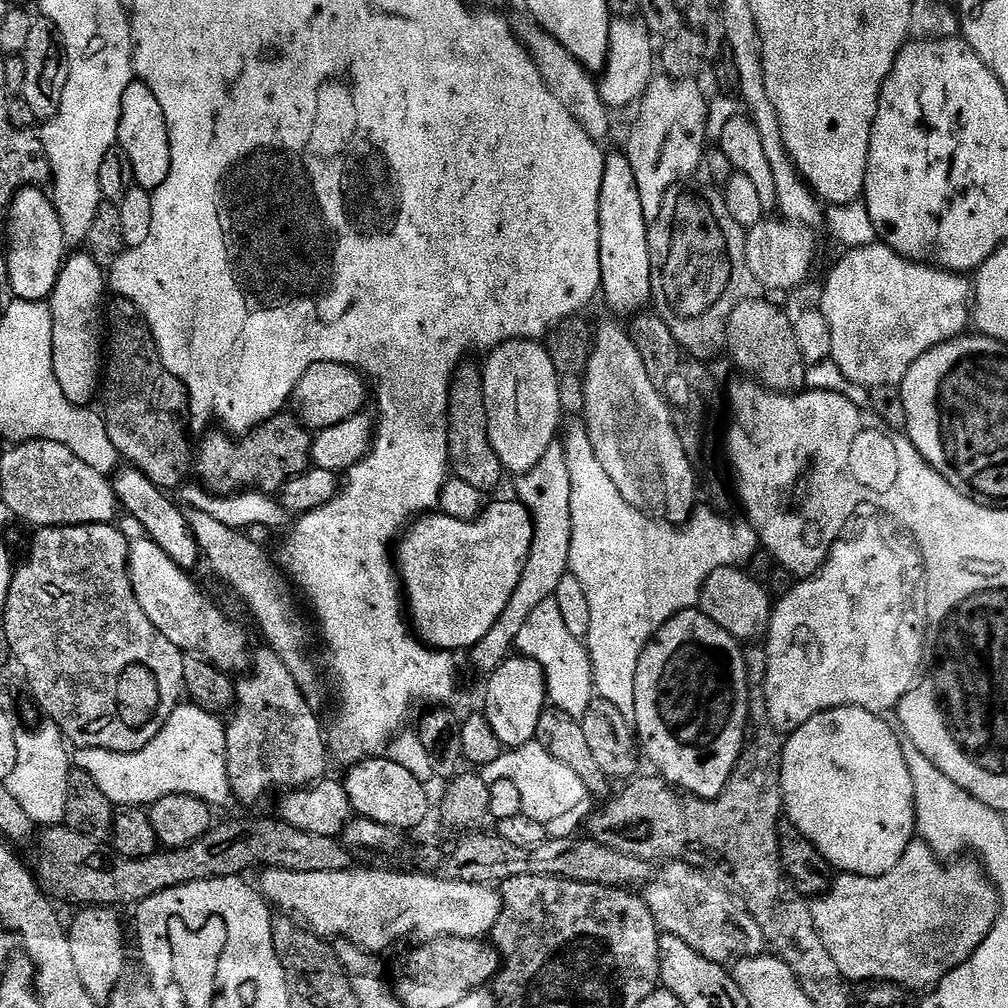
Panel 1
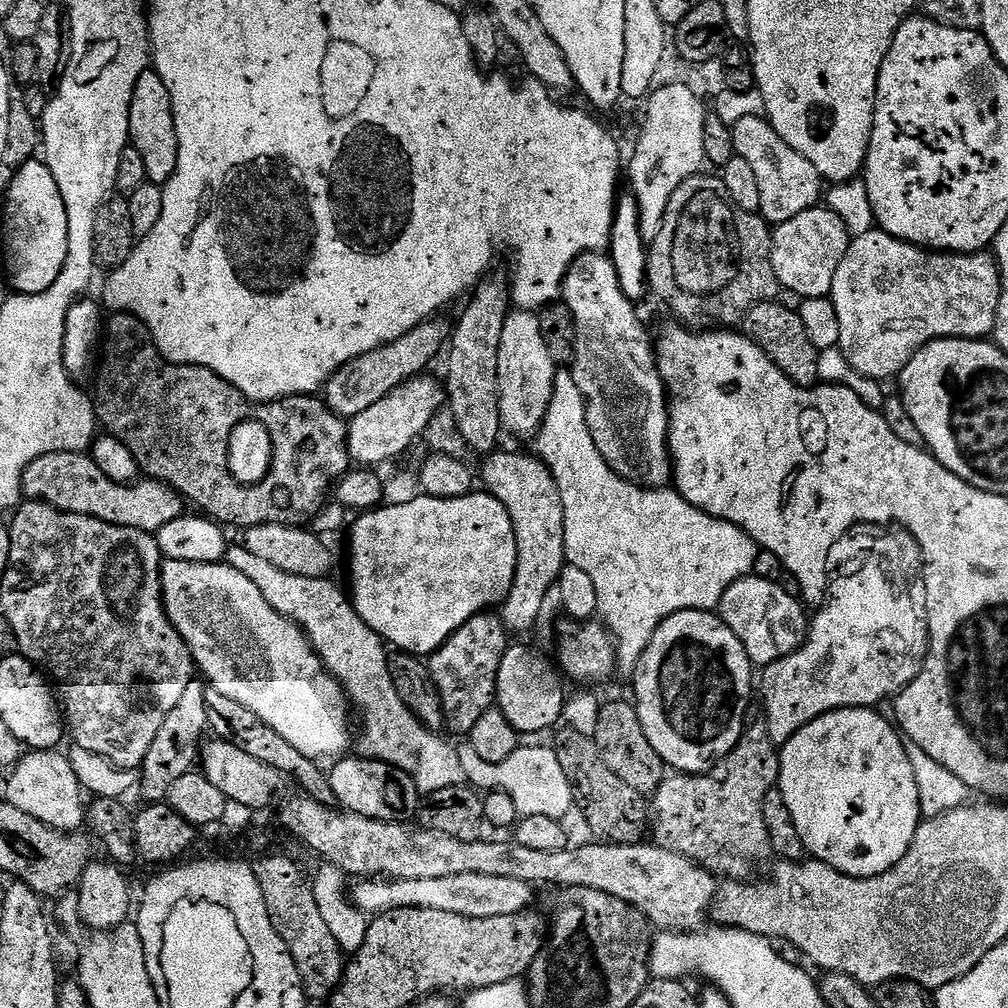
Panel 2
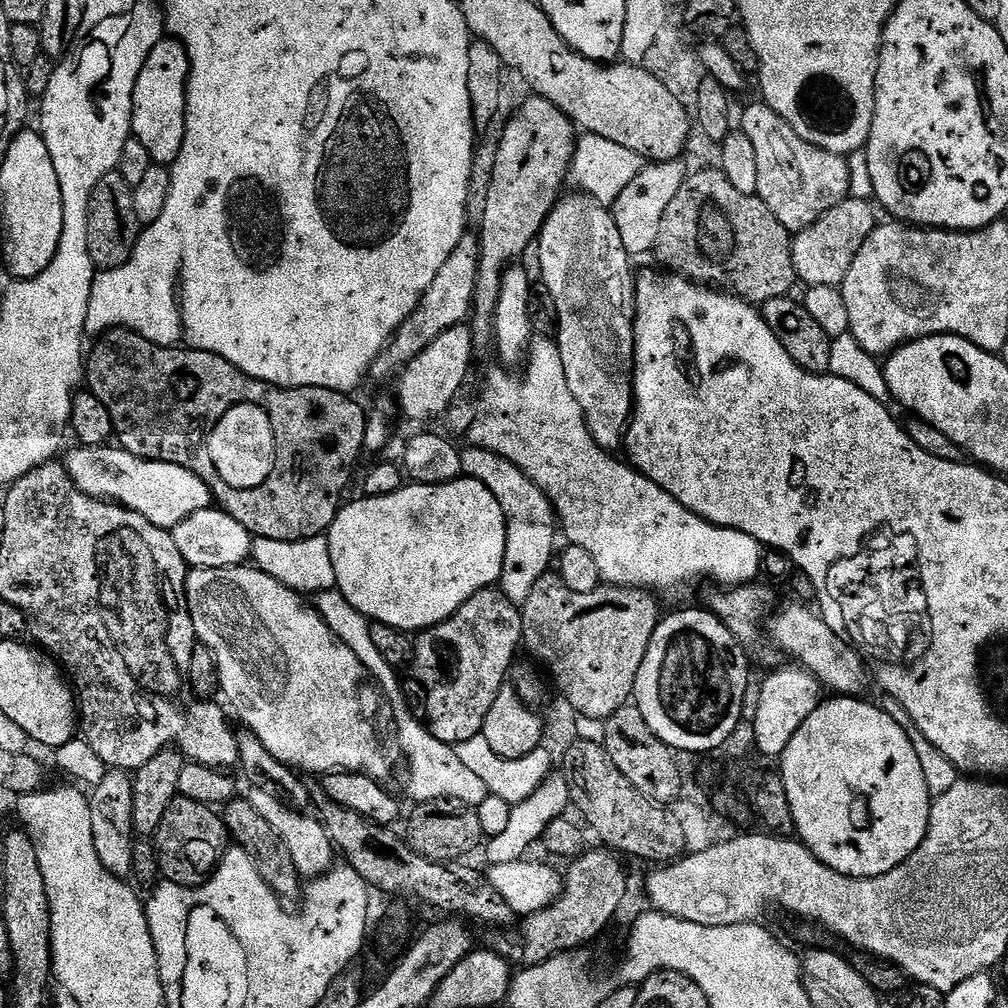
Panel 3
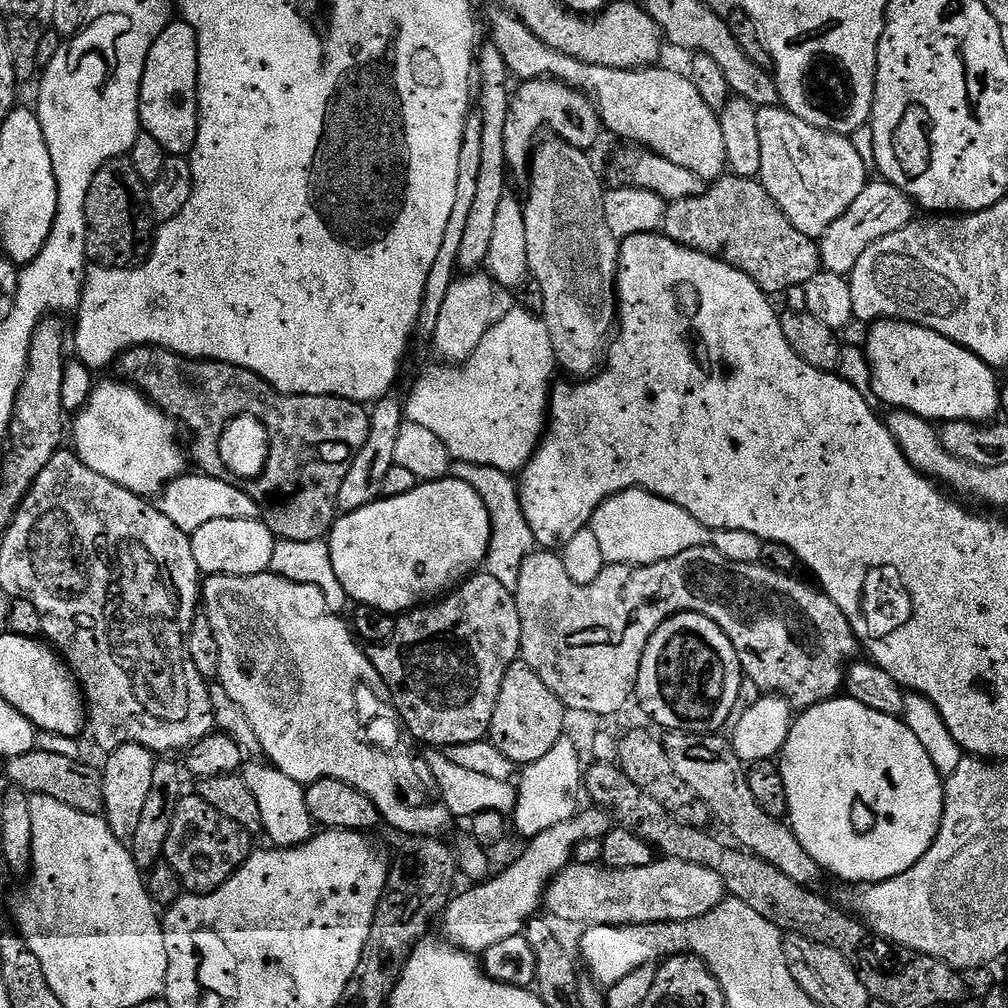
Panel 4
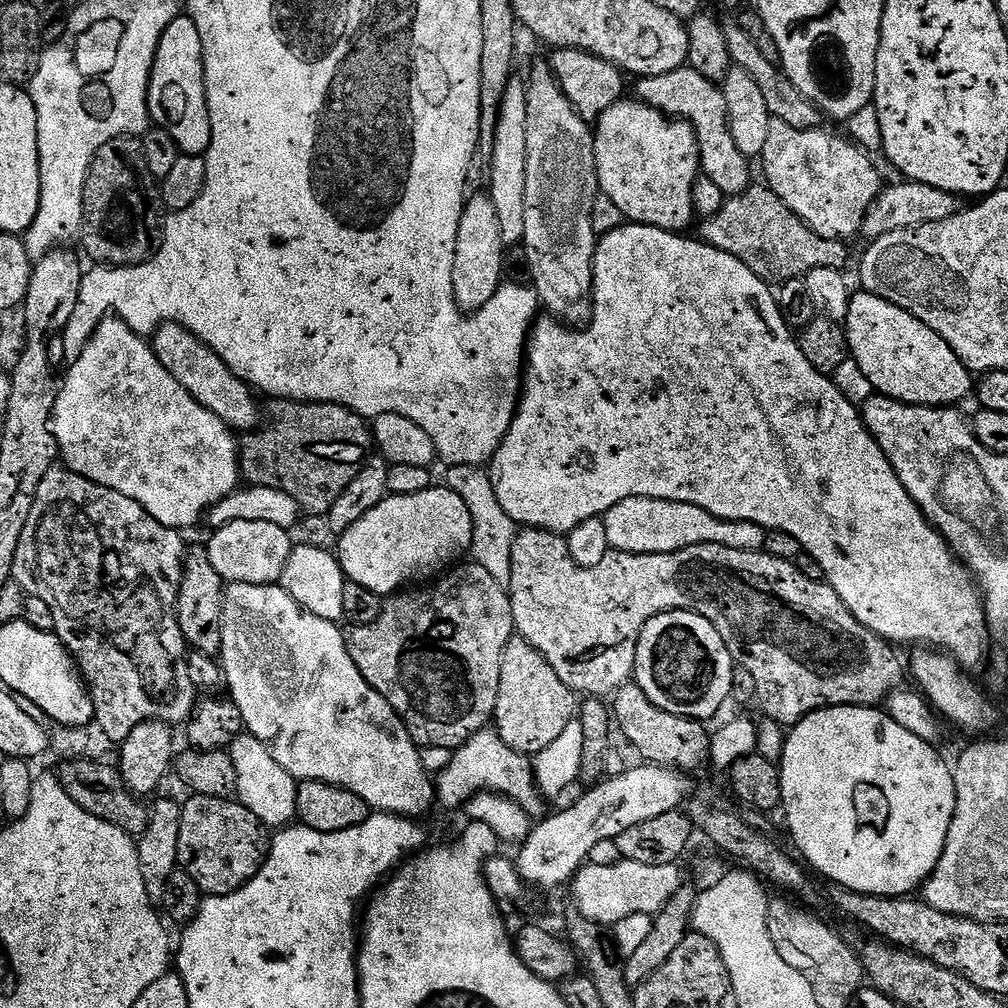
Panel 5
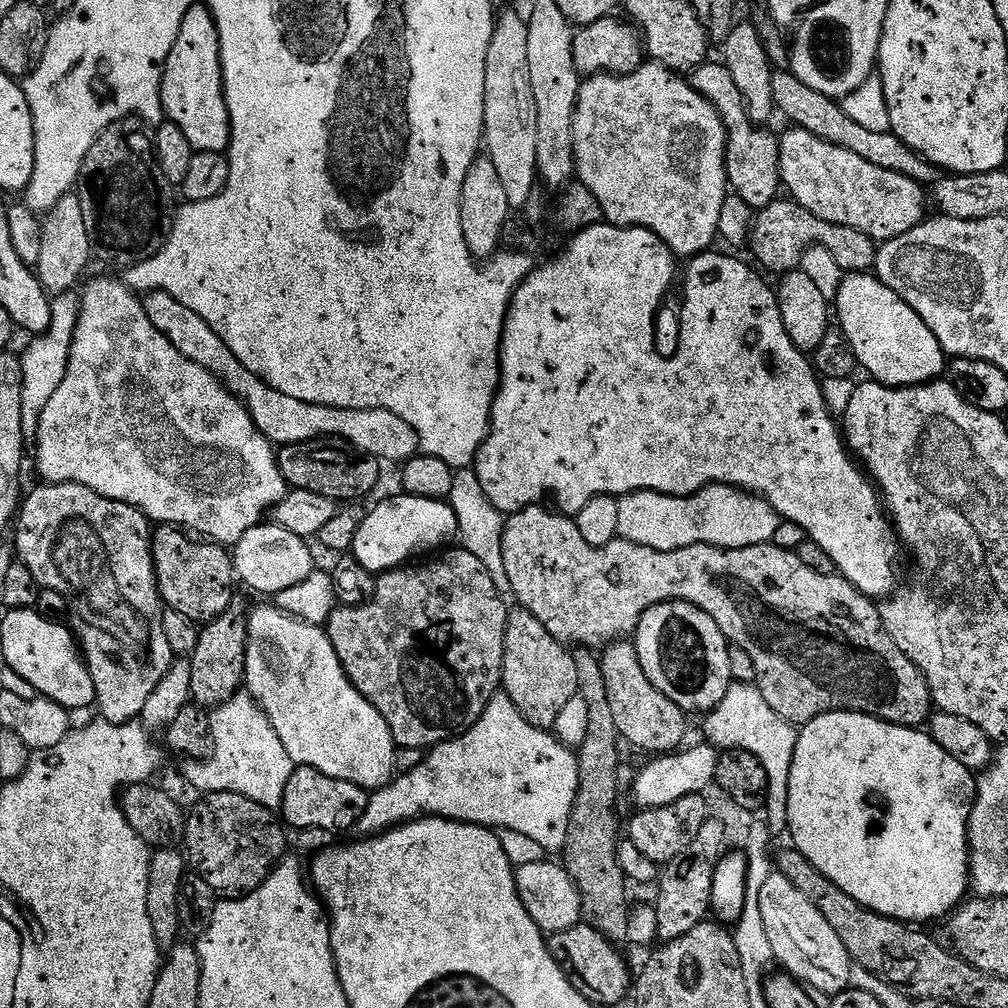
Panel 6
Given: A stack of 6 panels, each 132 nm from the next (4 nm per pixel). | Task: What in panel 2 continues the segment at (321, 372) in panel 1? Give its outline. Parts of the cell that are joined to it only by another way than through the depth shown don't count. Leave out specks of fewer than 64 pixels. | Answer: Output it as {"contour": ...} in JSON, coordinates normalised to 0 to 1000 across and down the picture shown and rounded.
{"contour":[[[430,315],[411,323],[399,335],[395,335],[386,341],[380,341],[377,345],[367,347],[347,359],[343,359],[325,377],[319,386],[320,396],[336,413],[348,415],[359,411],[359,407],[367,407],[371,399],[379,399],[387,387],[399,383],[405,377],[418,372],[421,365],[433,352],[441,348],[445,340],[449,322],[443,321],[440,315]]]}

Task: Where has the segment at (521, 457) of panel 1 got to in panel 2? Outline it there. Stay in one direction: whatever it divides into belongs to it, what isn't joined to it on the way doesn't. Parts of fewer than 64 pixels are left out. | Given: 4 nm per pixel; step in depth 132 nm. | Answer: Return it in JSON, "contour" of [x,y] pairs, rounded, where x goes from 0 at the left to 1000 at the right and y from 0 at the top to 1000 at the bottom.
{"contour":[[[508,308],[498,323],[498,343],[494,343],[494,395],[496,419],[512,433],[531,434],[542,415],[550,391],[554,362],[546,355],[538,335],[536,314],[528,308]]]}

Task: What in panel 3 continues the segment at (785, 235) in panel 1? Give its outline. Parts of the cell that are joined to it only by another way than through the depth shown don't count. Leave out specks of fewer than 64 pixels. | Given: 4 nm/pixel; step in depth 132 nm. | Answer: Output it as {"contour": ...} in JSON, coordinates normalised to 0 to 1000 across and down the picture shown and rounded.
{"contour":[[[842,196],[827,204],[812,220],[803,226],[789,231],[786,239],[786,255],[791,279],[803,284],[833,284],[846,262],[851,248],[855,248],[855,240],[863,236],[865,229],[871,224],[870,207],[860,198]]]}

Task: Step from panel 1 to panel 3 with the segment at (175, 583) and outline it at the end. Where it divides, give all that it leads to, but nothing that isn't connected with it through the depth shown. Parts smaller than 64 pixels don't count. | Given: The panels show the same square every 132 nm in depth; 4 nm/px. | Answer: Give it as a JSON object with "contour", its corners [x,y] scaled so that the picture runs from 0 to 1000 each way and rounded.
{"contour":[[[239,562],[190,563],[185,589],[194,635],[209,645],[214,654],[220,690],[234,701],[235,708],[242,713],[241,721],[249,724],[272,752],[299,767],[358,766],[372,774],[384,775],[389,758],[381,751],[372,724],[357,707],[357,654],[330,629],[299,588],[253,562]]]}

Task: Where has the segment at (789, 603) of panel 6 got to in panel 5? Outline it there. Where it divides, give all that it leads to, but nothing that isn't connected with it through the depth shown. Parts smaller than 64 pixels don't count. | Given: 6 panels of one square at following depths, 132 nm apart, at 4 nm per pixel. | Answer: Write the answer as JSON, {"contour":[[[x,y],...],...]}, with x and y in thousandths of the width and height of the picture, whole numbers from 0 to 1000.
{"contour":[[[520,524],[513,527],[512,530],[510,546],[506,554],[506,581],[503,585],[504,592],[508,595],[514,630],[522,637],[526,637],[526,641],[530,641],[530,645],[534,645],[534,649],[538,649],[538,653],[542,653],[542,657],[546,657],[546,661],[550,661],[550,669],[554,669],[554,673],[558,673],[558,677],[562,677],[565,686],[579,692],[606,691],[618,679],[624,678],[628,674],[631,666],[631,646],[639,619],[645,617],[645,613],[649,613],[655,607],[690,607],[696,613],[700,613],[700,617],[704,617],[708,621],[708,625],[712,625],[712,629],[716,629],[716,637],[720,637],[727,656],[731,660],[739,662],[748,672],[751,682],[750,694],[752,699],[754,698],[755,704],[759,706],[758,710],[775,720],[791,718],[796,712],[816,702],[834,702],[844,698],[852,702],[876,699],[880,695],[881,689],[894,682],[893,674],[899,671],[898,660],[896,663],[892,653],[889,652],[890,644],[859,621],[855,621],[855,617],[851,617],[847,613],[847,609],[843,609],[843,605],[835,597],[835,593],[831,593],[831,589],[821,578],[805,576],[790,564],[787,557],[766,553],[764,549],[757,546],[745,548],[711,540],[681,542],[676,548],[662,548],[661,550],[629,550],[628,548],[604,546],[601,554],[597,554],[597,558],[593,558],[593,562],[578,563],[573,562],[573,558],[569,558],[569,554],[565,552],[563,537],[559,531],[543,528],[537,524]]]}

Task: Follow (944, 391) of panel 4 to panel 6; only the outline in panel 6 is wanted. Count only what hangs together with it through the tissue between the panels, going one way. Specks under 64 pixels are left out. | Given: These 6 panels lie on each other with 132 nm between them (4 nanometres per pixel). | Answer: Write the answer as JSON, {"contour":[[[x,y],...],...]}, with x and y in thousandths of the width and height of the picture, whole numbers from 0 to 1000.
{"contour":[[[867,272],[838,273],[827,299],[827,313],[833,316],[831,324],[843,339],[850,362],[858,365],[868,380],[881,385],[904,385],[906,381],[920,381],[938,368],[938,351],[923,323]]]}

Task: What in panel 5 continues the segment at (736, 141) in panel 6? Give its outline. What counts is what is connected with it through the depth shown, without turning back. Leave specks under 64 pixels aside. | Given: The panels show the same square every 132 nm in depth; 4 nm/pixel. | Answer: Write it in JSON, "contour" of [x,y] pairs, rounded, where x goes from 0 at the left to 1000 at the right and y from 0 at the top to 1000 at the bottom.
{"contour":[[[680,65],[669,69],[665,73],[638,76],[632,83],[635,84],[632,85],[630,94],[638,102],[645,104],[647,107],[652,107],[660,115],[681,119],[687,124],[694,146],[694,170],[704,181],[708,181],[708,185],[712,185],[712,188],[718,190],[719,195],[731,194],[744,186],[747,182],[746,171],[742,168],[744,159],[743,156],[735,153],[732,145],[728,145],[728,137],[722,128],[722,110],[720,109],[718,88],[711,80],[696,77],[696,73],[692,73],[692,69]]]}

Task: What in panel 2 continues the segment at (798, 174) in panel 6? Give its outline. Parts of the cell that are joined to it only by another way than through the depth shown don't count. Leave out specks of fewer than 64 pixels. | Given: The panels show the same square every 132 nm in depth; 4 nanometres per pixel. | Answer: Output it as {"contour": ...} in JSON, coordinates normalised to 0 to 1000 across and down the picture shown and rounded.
{"contour":[[[757,114],[734,115],[730,123],[725,124],[725,129],[730,154],[740,157],[740,161],[748,165],[752,189],[756,196],[753,211],[763,223],[784,220],[784,216],[792,216],[796,208],[804,208],[814,201],[819,183],[808,161],[792,153],[792,149],[780,145],[780,141],[767,129]]]}

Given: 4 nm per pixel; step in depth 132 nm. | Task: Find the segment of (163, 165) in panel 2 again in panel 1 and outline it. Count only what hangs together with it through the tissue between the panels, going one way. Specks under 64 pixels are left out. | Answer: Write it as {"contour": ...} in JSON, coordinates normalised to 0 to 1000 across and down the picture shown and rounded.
{"contour":[[[138,77],[132,78],[131,83],[125,85],[125,93],[121,93],[121,113],[115,137],[117,145],[125,149],[125,157],[129,157],[134,186],[152,191],[157,185],[161,185],[161,181],[165,181],[165,177],[169,177],[169,133],[165,125],[165,113],[161,113],[161,105],[157,97],[153,97],[153,89],[149,89],[149,85],[145,85]]]}

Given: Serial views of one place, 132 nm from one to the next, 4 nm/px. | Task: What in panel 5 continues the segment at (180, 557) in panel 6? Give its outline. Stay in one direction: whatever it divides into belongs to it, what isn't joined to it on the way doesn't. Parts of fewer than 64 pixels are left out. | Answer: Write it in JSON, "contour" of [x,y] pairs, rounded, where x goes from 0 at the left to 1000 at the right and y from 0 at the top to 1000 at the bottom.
{"contour":[[[188,543],[183,553],[183,572],[179,578],[179,588],[175,598],[177,621],[188,644],[211,653],[217,652],[220,641],[220,605],[224,576],[217,571],[208,556],[205,543]]]}

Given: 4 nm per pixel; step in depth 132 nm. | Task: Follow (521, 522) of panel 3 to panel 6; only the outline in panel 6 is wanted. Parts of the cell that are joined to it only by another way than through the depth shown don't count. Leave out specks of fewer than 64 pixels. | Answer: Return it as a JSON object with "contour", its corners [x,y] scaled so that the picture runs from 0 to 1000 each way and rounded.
{"contour":[[[471,463],[457,464],[450,467],[450,482],[446,482],[443,499],[448,501],[450,510],[454,514],[454,536],[459,547],[470,550],[482,565],[486,565],[486,573],[490,573],[490,581],[496,588],[507,588],[506,573],[502,573],[502,558],[498,558],[498,530],[500,529],[501,509],[495,508],[482,494],[482,486],[478,486],[478,478],[474,478]]]}

